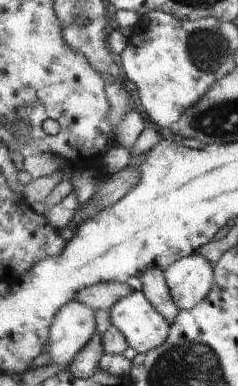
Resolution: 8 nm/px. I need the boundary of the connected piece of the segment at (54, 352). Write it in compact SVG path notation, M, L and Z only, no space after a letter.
M74 300L58 314L50 332L50 345L46 347L46 355L51 359L51 365L66 365L75 360L75 357L94 339L96 335L96 309L88 303Z

